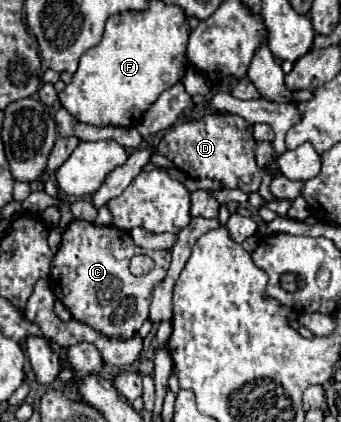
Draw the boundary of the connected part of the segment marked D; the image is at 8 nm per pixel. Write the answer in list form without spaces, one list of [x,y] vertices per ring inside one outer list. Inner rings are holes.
[[[207,114],[201,120],[191,120],[191,122],[183,122],[179,126],[169,128],[169,132],[165,132],[165,136],[161,138],[157,152],[165,154],[169,160],[173,160],[177,164],[179,170],[183,170],[189,178],[213,178],[225,184],[225,188],[241,188],[243,192],[257,192],[259,184],[261,184],[261,170],[255,164],[255,146],[257,142],[251,136],[251,124],[245,122],[241,116],[233,116],[233,114]]]

